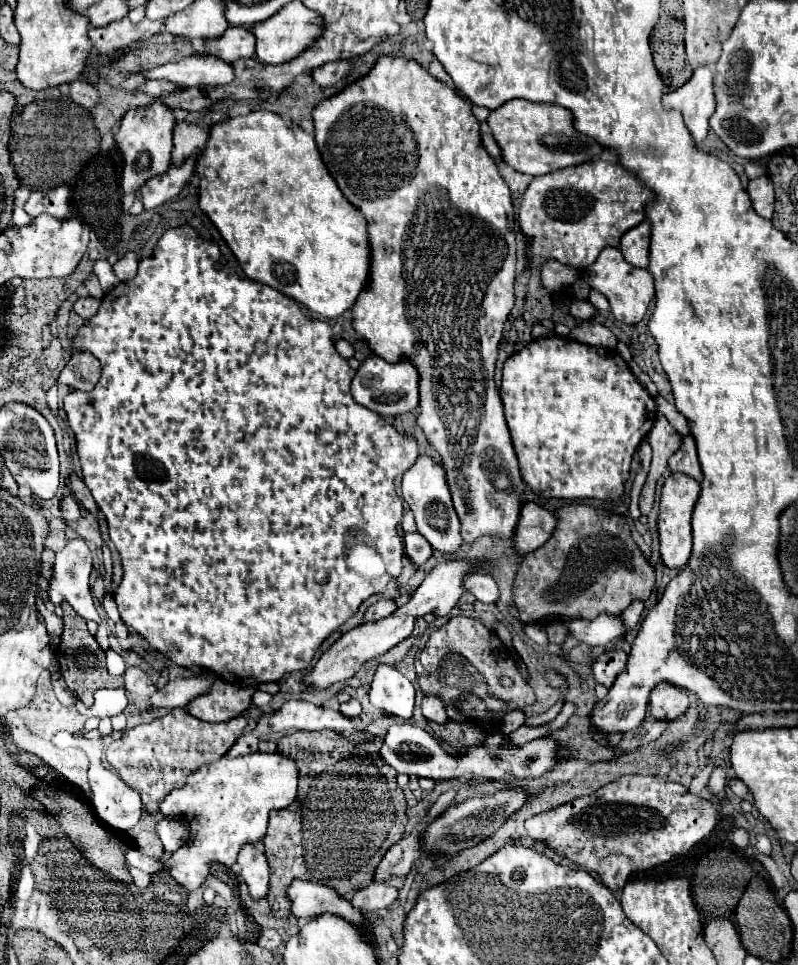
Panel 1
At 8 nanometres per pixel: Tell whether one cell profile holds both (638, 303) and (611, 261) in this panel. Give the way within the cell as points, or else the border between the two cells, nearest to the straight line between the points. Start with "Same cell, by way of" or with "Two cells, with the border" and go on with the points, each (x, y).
Same cell, by way of (617, 285)

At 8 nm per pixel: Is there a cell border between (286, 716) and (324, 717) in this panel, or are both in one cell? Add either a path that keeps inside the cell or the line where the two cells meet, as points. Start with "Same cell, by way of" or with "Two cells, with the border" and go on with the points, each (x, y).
Same cell, by way of (288, 718), (318, 724)

